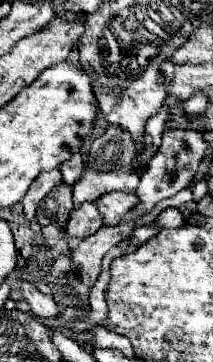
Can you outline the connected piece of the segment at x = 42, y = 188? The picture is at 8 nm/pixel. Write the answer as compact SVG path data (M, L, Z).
M52 169L52 171L42 171L34 183L30 185L26 197L22 199L22 205L24 205L24 215L28 221L34 219L34 213L36 213L36 207L38 203L54 189L62 183L62 173L58 173L58 169Z

